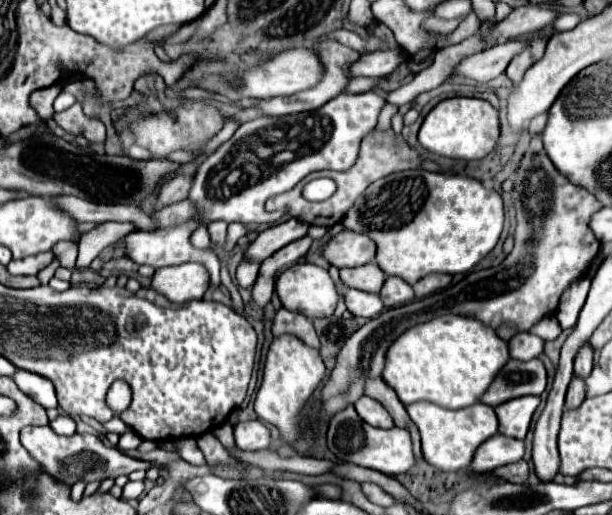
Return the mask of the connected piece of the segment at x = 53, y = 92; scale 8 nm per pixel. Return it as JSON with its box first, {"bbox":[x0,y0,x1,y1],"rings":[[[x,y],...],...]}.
{"bbox":[29,84,63,112],"rings":[[[53,84],[51,88],[41,88],[35,90],[29,98],[29,104],[35,112],[55,112],[53,110],[53,100],[57,98],[57,94],[63,90],[61,84]]]}

